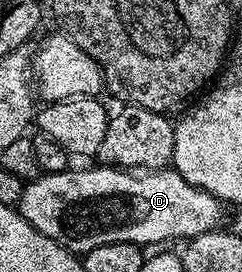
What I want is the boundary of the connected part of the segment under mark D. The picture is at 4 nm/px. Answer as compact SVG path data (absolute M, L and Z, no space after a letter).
M103 163L97 166L97 169L69 167L60 173L41 172L39 177L27 182L22 191L18 206L22 219L26 219L30 227L42 231L42 235L54 239L77 255L94 251L94 247L102 247L106 243L134 243L149 247L160 245L163 241L176 241L179 237L191 239L203 233L211 233L219 226L216 224L220 221L222 202L214 195L186 183L186 179L182 179L175 168L139 173Z

